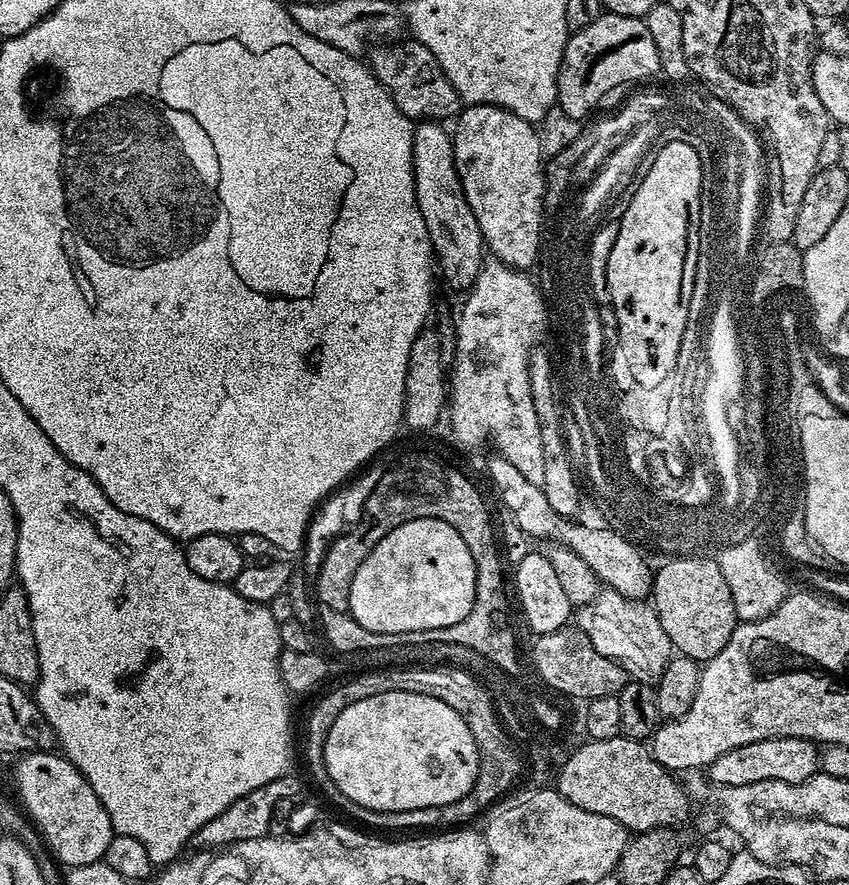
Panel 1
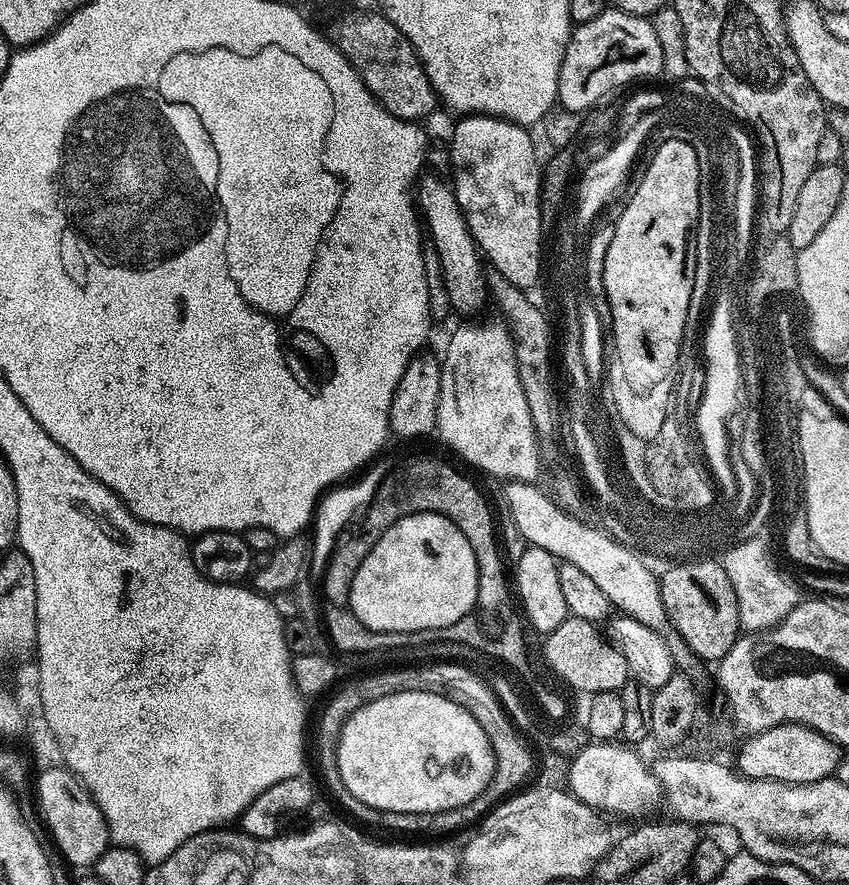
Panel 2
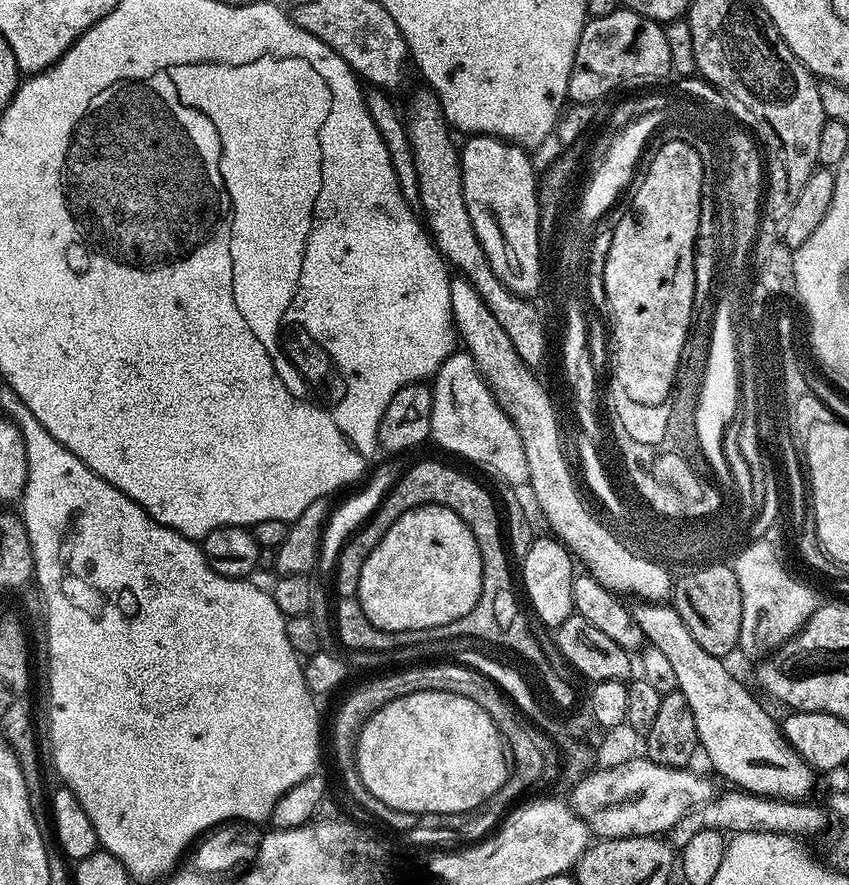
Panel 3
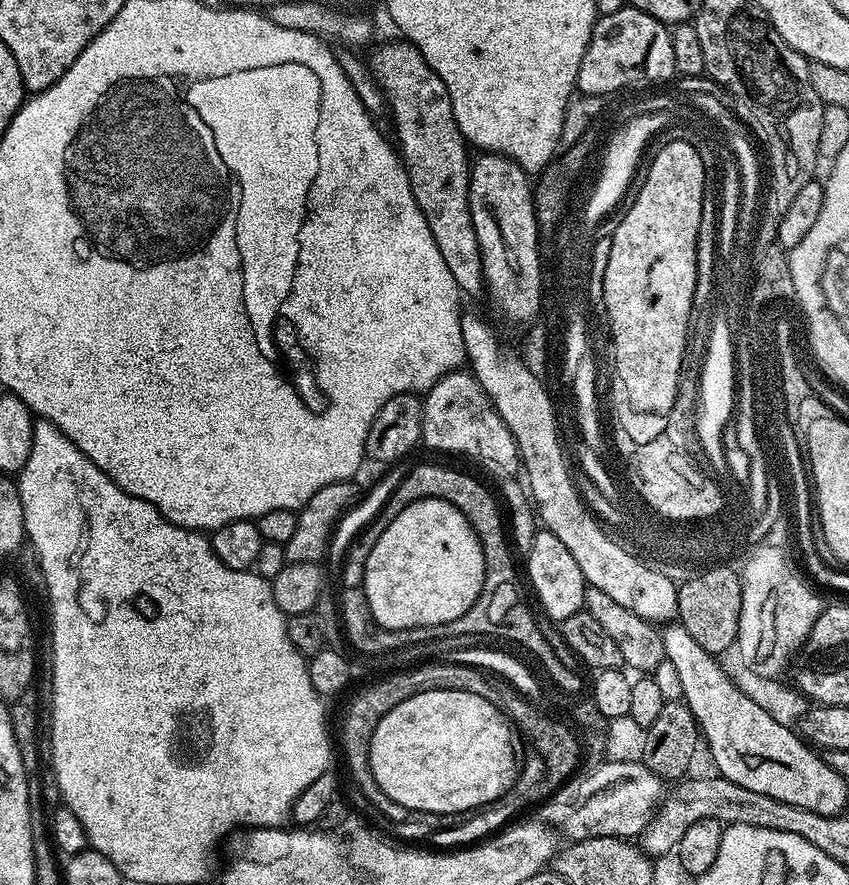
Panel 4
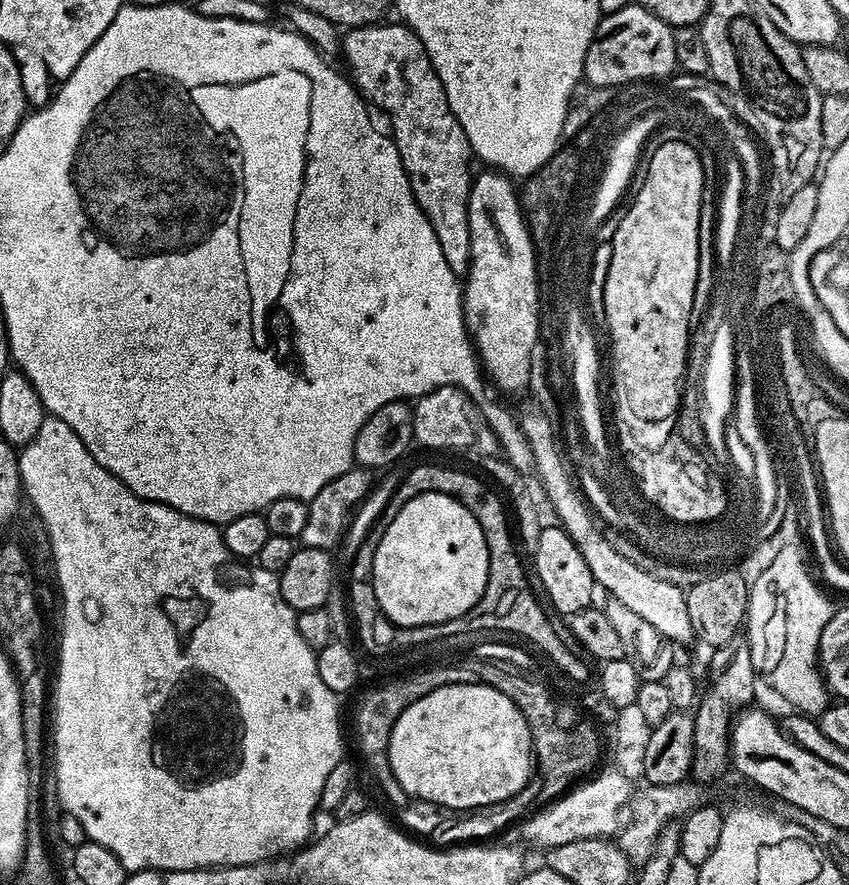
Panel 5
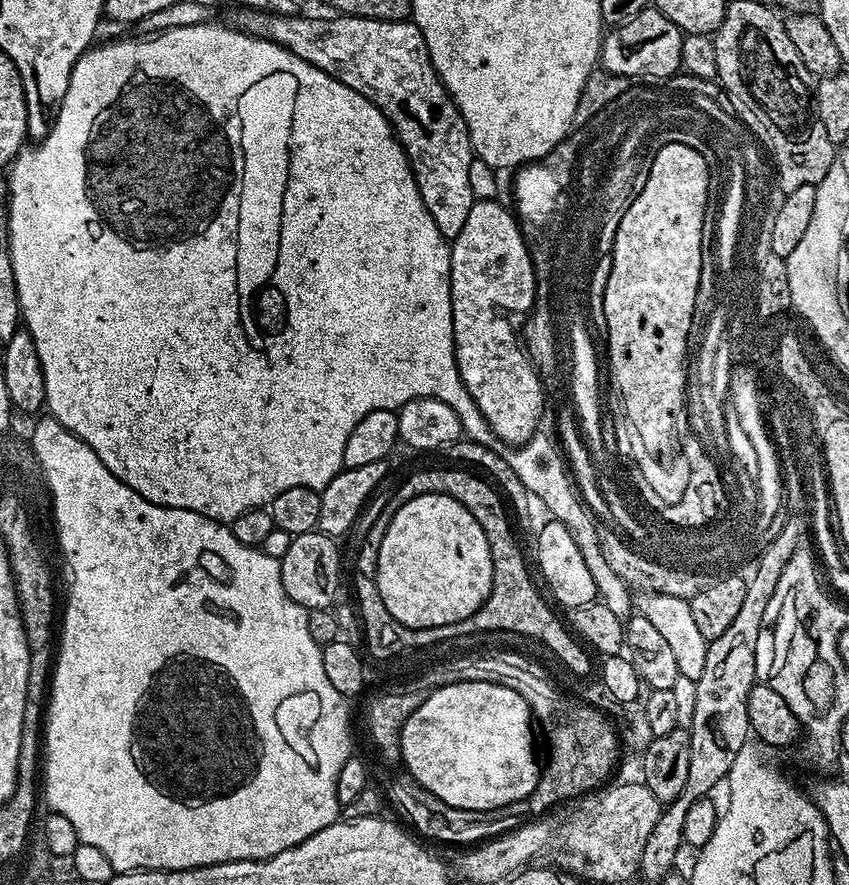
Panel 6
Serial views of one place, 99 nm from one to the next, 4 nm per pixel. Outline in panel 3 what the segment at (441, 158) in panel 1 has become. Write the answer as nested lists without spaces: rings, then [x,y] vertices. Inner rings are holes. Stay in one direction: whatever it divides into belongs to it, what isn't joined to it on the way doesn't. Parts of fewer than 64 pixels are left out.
[[[453,279],[450,286],[450,306],[452,307],[452,323],[455,331],[458,333],[459,339],[460,336],[464,339],[463,347],[474,358],[478,370],[487,380],[489,388],[496,396],[496,401],[500,404],[501,410],[512,419],[518,434],[522,438],[522,446],[526,450],[528,484],[530,489],[532,488],[533,494],[536,495],[536,504],[540,507],[541,514],[548,519],[549,526],[557,532],[553,533],[559,537],[566,548],[578,556],[579,554],[582,556],[589,567],[587,569],[596,577],[598,582],[602,582],[618,592],[628,590],[640,594],[641,599],[650,602],[667,601],[671,597],[674,587],[671,571],[658,561],[647,560],[630,554],[622,546],[620,538],[613,529],[599,516],[600,521],[584,505],[584,500],[580,497],[575,482],[572,481],[572,472],[568,469],[568,460],[564,457],[564,444],[560,441],[562,427],[557,416],[557,405],[554,403],[553,397],[551,395],[548,397],[547,390],[540,385],[533,369],[522,362],[522,358],[518,358],[518,350],[514,350],[514,345],[510,343],[510,338],[506,335],[506,330],[502,330],[502,326],[495,320],[494,314],[490,314],[490,306],[486,306],[486,302],[482,302],[482,294],[478,294],[478,290],[468,279]]]

